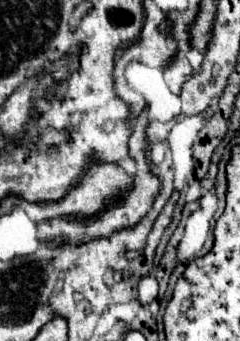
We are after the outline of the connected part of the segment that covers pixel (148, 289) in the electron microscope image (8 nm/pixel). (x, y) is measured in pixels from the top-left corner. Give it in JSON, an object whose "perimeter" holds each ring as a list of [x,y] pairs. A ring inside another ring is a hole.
{"perimeter":[[[152,276],[144,278],[138,286],[138,300],[140,304],[148,304],[158,296],[158,280],[154,280]]]}

